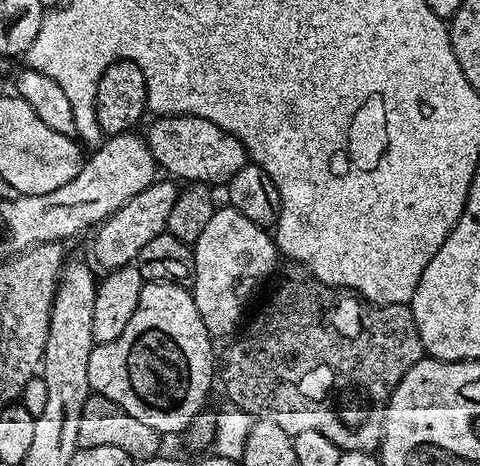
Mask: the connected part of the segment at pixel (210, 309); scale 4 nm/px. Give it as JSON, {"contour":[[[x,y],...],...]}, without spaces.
{"contour":[[[218,207],[212,219],[208,219],[208,227],[204,227],[200,239],[194,242],[192,248],[196,263],[192,286],[196,311],[200,311],[200,319],[204,319],[204,327],[208,327],[211,338],[229,338],[247,316],[246,304],[250,296],[273,271],[274,264],[280,261],[278,246],[263,226],[252,223],[252,219],[240,215],[240,211]]]}

